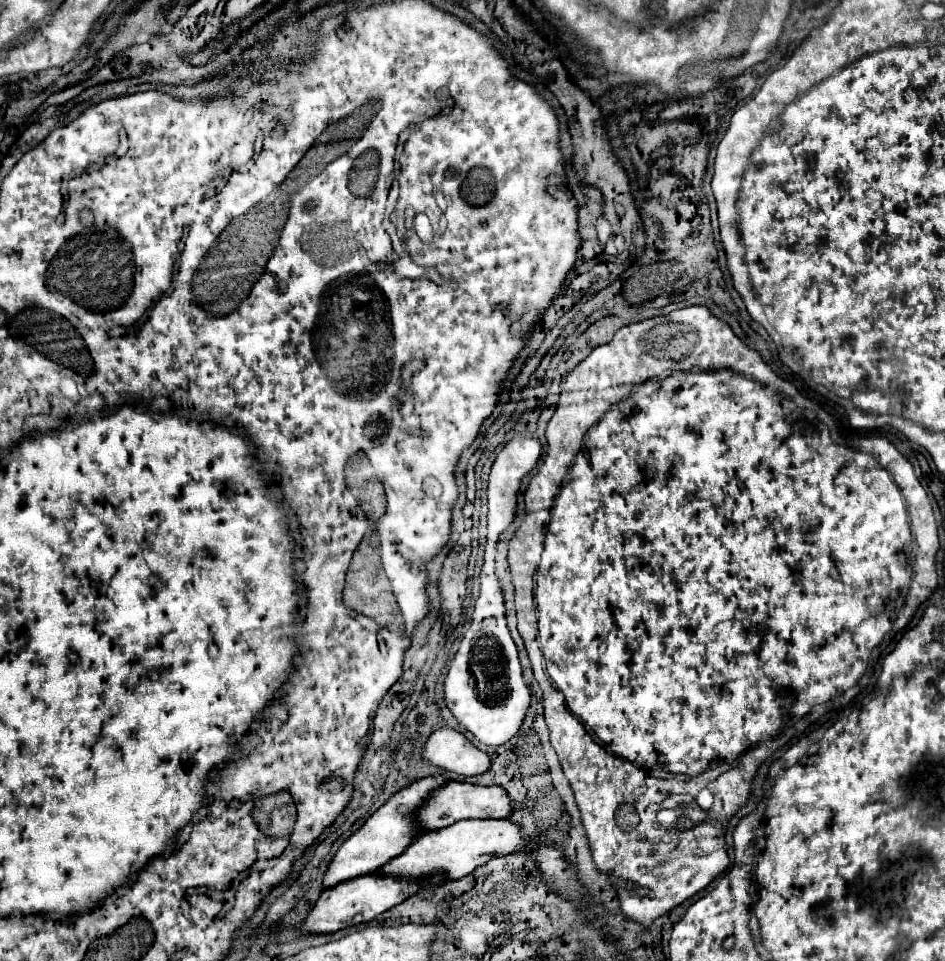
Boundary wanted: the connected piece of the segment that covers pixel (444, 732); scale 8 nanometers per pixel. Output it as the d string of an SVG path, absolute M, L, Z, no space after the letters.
M439 728L425 740L421 760L461 776L483 774L489 768L489 756L451 728Z

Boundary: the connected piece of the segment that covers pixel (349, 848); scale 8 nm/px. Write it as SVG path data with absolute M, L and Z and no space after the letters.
M443 776L421 778L421 780L413 782L411 786L393 794L379 810L375 810L367 818L367 822L339 846L339 850L335 852L333 860L327 866L327 872L323 876L323 888L337 886L339 882L347 882L351 878L371 874L371 872L379 870L381 864L385 864L391 858L395 858L397 854L401 854L409 846L409 842L413 842L413 838L417 836L417 830L413 830L413 826L409 828L409 822L413 822L413 810L421 804L421 798L425 798L425 794L429 794L429 790L435 790L435 786L441 786L441 782L447 782L447 778L443 778Z

